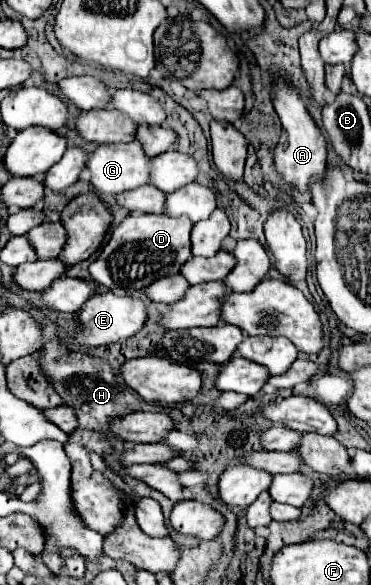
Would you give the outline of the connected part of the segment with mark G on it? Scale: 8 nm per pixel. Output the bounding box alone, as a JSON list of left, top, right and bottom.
[86,141,150,195]

